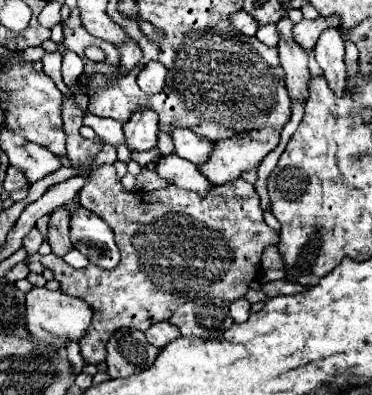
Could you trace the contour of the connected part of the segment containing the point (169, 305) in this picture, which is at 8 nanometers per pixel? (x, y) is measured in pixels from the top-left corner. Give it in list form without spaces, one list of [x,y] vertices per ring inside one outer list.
[[[98,165],[92,169],[86,185],[80,191],[80,205],[100,215],[114,231],[116,243],[122,253],[122,261],[116,269],[104,271],[96,265],[88,265],[84,269],[72,269],[64,259],[56,255],[40,255],[34,253],[26,259],[26,263],[40,261],[46,269],[54,273],[54,279],[62,285],[62,291],[74,297],[84,299],[92,311],[94,319],[84,339],[80,339],[80,351],[84,363],[98,365],[106,359],[106,337],[116,329],[140,329],[146,331],[150,325],[168,321],[172,311],[180,305],[196,299],[196,297],[218,297],[222,301],[236,301],[246,295],[250,283],[256,281],[262,273],[260,257],[268,245],[278,245],[278,233],[274,233],[266,221],[264,211],[260,209],[260,199],[254,185],[244,179],[236,179],[226,185],[216,185],[210,189],[208,197],[200,197],[198,193],[178,189],[174,185],[160,191],[136,191],[128,193],[122,189],[122,183],[116,179],[114,165]]]

